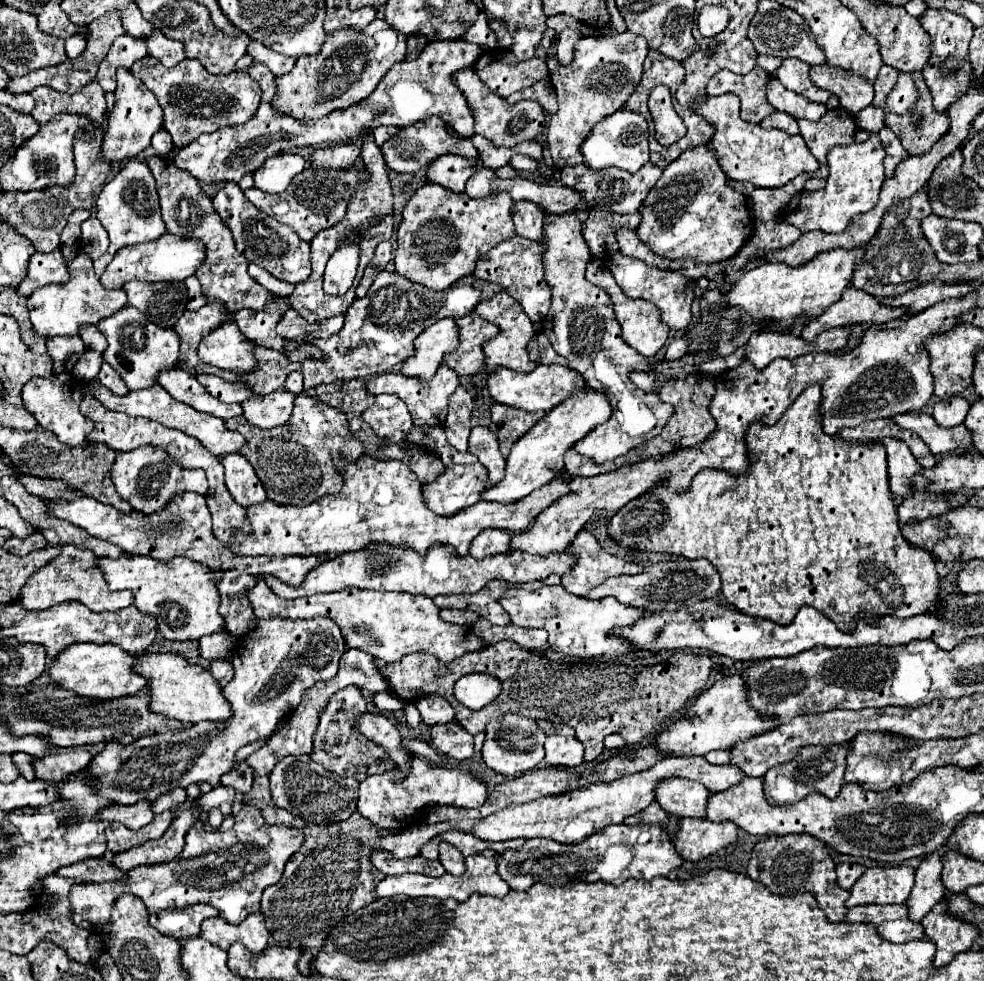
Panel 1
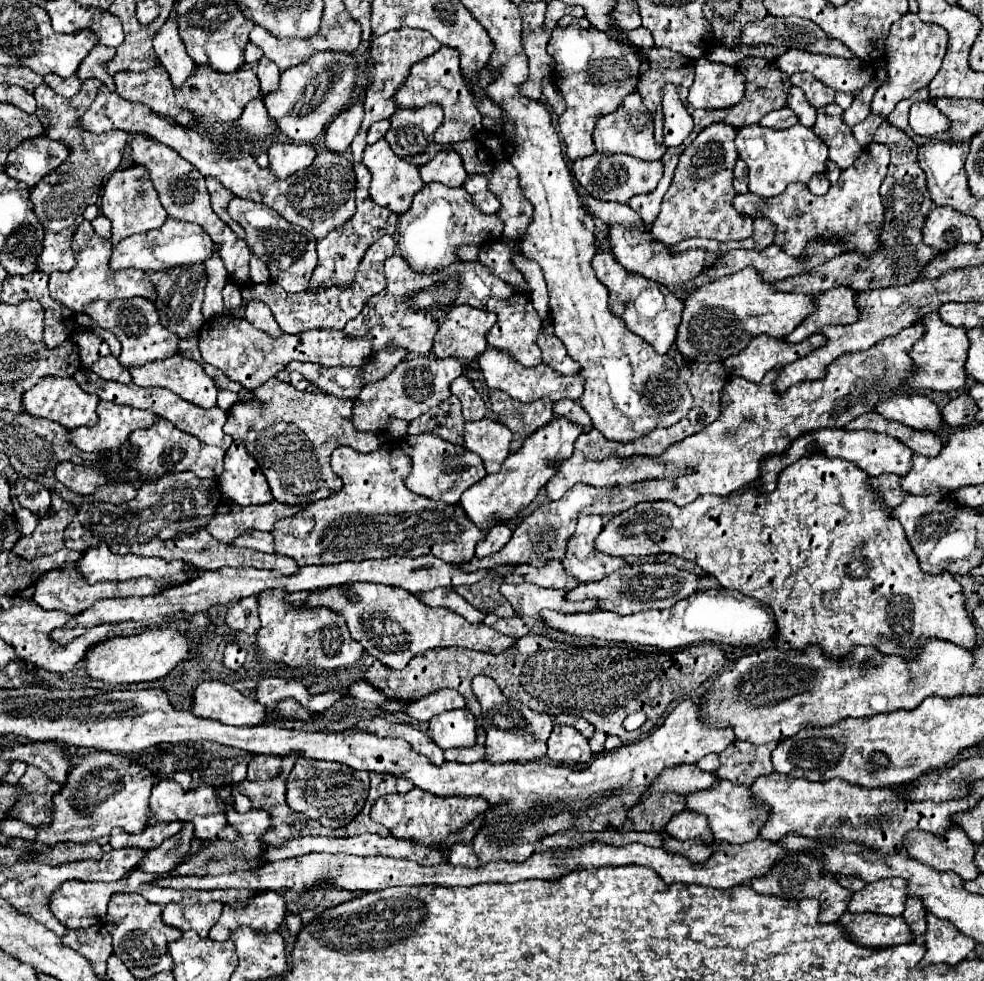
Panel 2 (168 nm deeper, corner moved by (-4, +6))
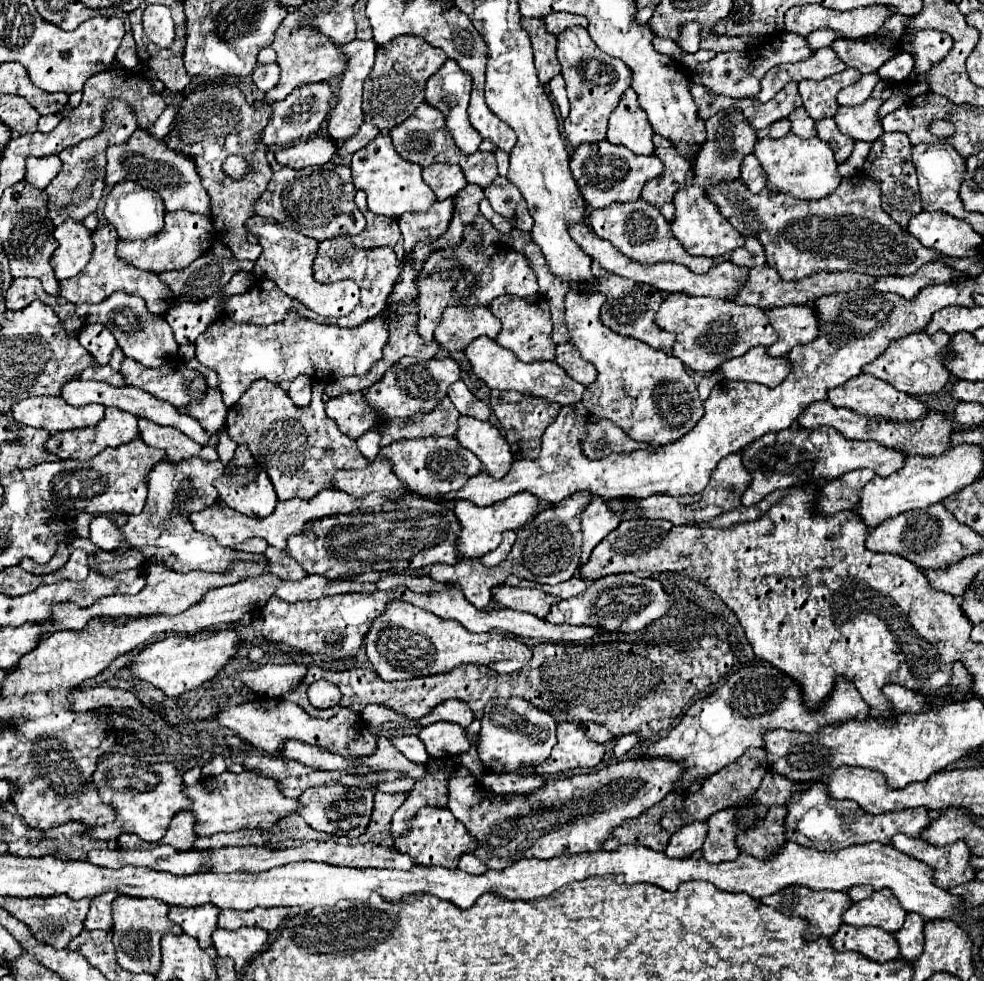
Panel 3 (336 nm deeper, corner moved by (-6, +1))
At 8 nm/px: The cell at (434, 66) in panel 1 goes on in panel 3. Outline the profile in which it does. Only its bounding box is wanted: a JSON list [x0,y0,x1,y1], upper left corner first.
[425,60,481,154]

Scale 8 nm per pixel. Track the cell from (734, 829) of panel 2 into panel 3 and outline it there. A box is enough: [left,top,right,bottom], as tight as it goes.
[737,806,787,858]

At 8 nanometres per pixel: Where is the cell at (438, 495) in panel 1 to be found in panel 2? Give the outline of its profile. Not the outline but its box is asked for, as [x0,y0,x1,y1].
[399,433,487,505]

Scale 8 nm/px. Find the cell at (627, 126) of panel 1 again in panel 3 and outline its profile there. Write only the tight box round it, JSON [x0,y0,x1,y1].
[607,88,653,156]

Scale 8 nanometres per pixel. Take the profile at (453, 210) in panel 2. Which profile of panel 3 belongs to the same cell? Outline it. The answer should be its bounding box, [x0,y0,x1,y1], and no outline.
[399,198,455,254]

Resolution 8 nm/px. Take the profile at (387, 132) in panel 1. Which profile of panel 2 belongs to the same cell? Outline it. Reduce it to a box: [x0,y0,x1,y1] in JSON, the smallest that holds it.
[367,119,389,143]

